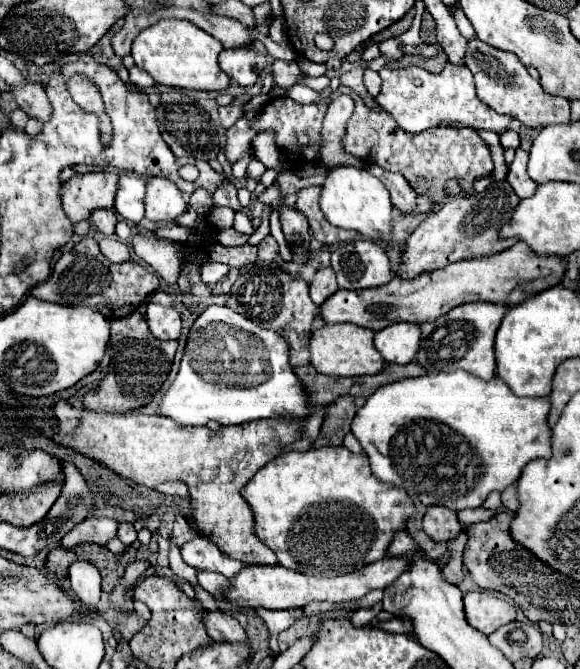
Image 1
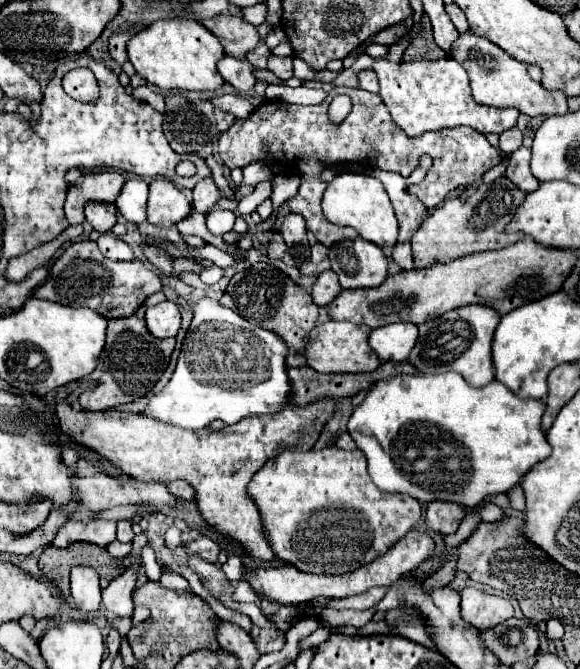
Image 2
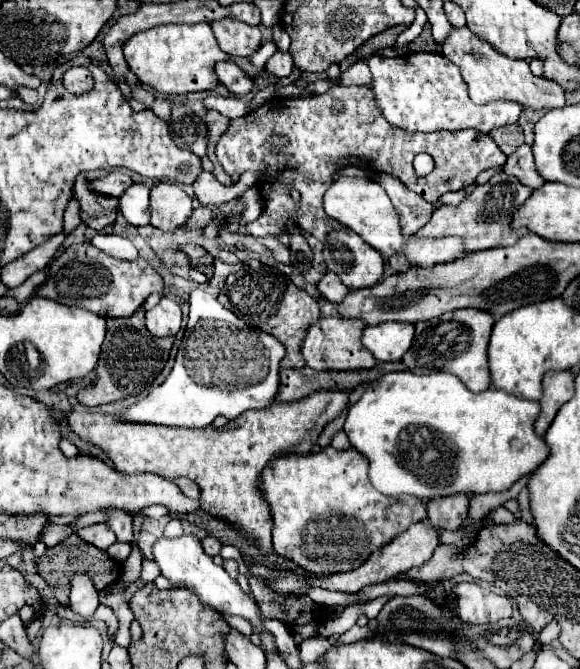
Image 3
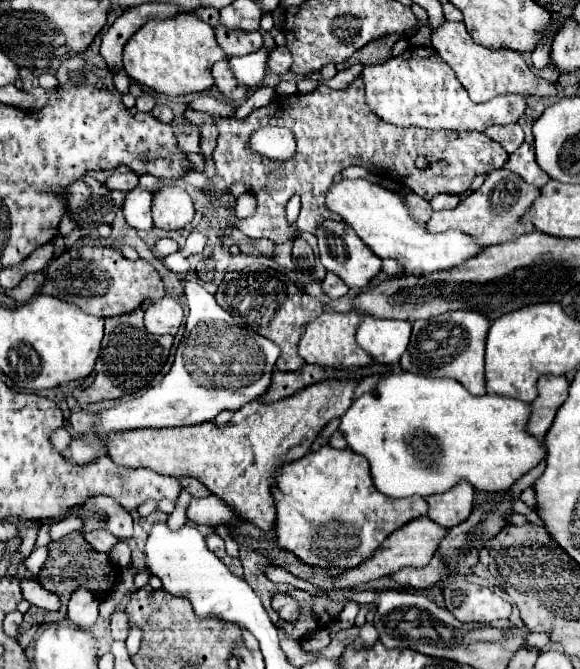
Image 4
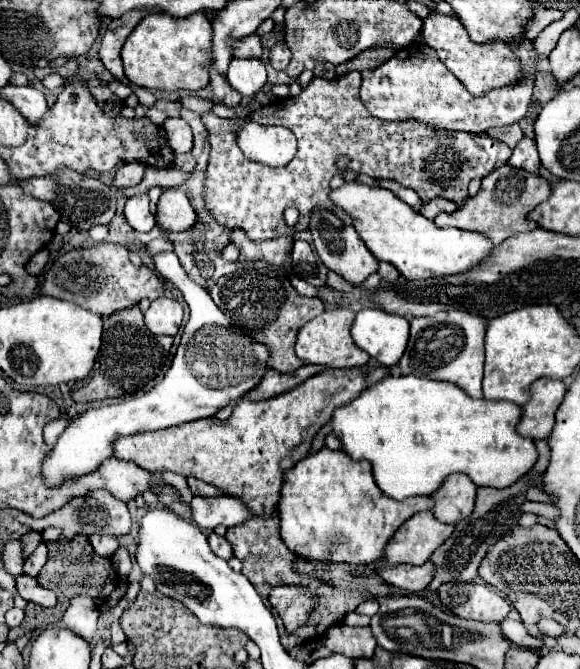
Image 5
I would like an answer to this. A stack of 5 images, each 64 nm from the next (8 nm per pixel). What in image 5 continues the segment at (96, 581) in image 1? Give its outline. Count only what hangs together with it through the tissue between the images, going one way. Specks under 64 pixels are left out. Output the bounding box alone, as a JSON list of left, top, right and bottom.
[62,596,98,642]

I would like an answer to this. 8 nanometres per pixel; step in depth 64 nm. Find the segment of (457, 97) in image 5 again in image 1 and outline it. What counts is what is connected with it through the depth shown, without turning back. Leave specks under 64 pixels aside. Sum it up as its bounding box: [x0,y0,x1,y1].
[374,62,512,134]

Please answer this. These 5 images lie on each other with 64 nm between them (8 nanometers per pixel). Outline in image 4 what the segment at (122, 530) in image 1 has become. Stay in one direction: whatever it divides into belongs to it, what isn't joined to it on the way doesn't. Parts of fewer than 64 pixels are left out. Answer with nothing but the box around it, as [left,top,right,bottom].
[74,496,132,540]

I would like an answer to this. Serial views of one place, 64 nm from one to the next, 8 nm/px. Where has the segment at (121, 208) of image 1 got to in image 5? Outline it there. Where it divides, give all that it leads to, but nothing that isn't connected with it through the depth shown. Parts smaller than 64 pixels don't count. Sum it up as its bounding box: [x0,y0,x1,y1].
[124,194,156,232]

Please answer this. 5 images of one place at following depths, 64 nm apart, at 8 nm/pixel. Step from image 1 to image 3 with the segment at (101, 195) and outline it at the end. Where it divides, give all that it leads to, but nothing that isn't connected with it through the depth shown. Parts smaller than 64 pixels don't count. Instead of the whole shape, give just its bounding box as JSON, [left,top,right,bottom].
[64,172,132,232]

